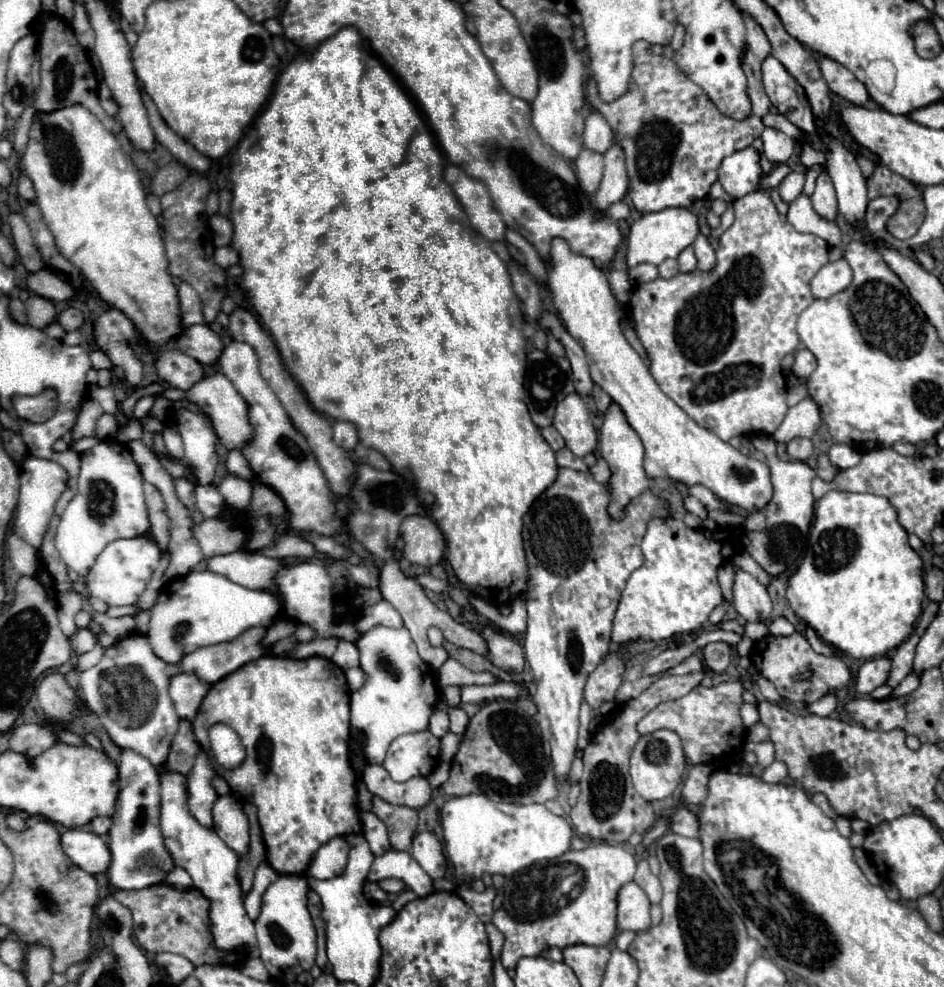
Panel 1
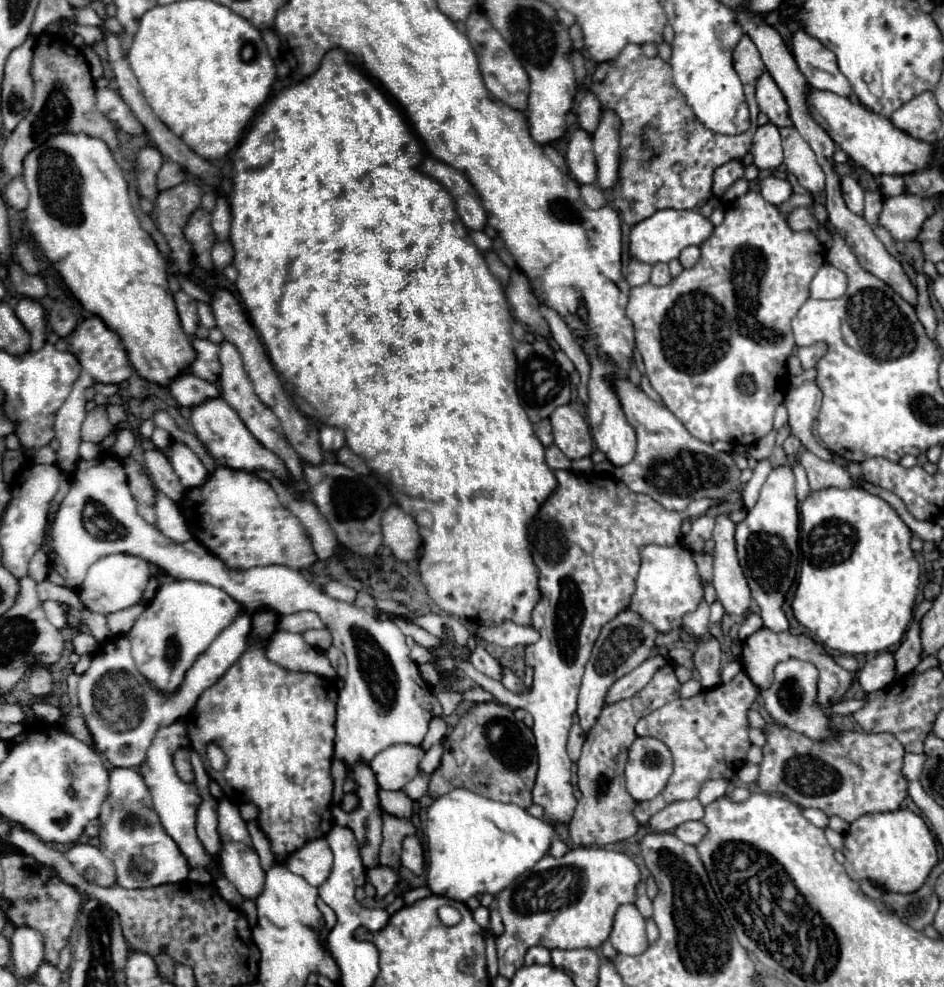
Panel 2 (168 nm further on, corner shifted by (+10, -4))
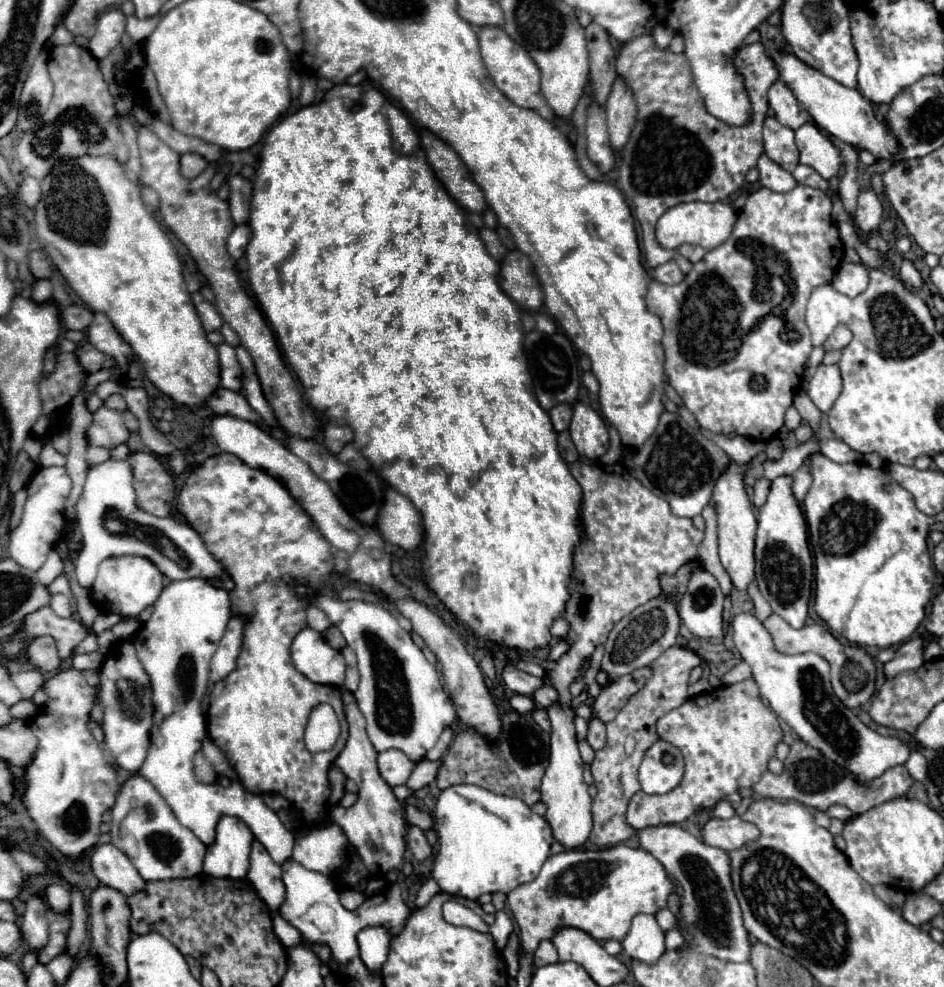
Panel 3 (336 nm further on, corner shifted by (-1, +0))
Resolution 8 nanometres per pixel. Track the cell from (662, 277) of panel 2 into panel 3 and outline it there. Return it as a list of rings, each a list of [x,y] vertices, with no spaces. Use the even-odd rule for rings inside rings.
[[[669,260],[669,262],[653,268],[651,276],[661,284],[679,284],[683,280],[683,272],[677,268],[675,260]]]

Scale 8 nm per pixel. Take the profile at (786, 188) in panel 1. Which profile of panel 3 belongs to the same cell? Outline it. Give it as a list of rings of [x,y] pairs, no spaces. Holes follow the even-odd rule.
[[[765,154],[759,158],[759,182],[763,188],[769,188],[773,192],[789,192],[797,186],[797,180],[791,172],[783,170],[779,164],[769,160]]]

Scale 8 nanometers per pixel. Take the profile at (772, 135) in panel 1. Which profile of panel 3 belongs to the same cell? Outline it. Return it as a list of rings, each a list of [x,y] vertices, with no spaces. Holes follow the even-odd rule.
[[[767,118],[763,124],[765,154],[781,168],[793,172],[799,164],[799,150],[795,146],[795,134],[791,128],[783,126],[777,118]]]

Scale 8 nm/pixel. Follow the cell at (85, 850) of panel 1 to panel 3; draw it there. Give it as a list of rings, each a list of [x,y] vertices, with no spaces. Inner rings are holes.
[[[113,844],[95,846],[91,868],[101,884],[119,890],[125,896],[133,896],[145,888],[145,880],[137,868],[133,868],[131,860]]]

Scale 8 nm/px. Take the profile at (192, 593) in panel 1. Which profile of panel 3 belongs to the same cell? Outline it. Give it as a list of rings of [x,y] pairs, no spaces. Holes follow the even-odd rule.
[[[205,578],[179,580],[163,588],[149,622],[145,622],[133,638],[137,658],[151,678],[157,722],[151,728],[151,748],[139,774],[157,788],[177,820],[203,844],[215,840],[215,828],[221,816],[237,816],[249,826],[255,840],[265,846],[269,856],[277,864],[283,864],[291,858],[295,834],[281,824],[277,812],[265,806],[259,794],[245,790],[239,782],[231,782],[227,788],[217,788],[215,784],[197,782],[193,774],[193,756],[201,750],[203,738],[207,736],[201,702],[207,692],[209,662],[229,618],[229,594],[225,590],[211,586]],[[157,732],[163,740],[157,740]]]

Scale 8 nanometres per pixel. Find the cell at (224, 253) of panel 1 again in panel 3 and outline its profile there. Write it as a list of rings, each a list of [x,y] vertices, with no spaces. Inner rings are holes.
[[[239,224],[239,226],[235,226],[235,230],[231,232],[231,236],[229,236],[229,240],[227,240],[227,250],[229,250],[229,254],[231,254],[235,260],[239,260],[239,258],[245,254],[245,248],[247,248],[247,244],[249,244],[249,238],[251,238],[251,228],[249,228],[249,224]]]

